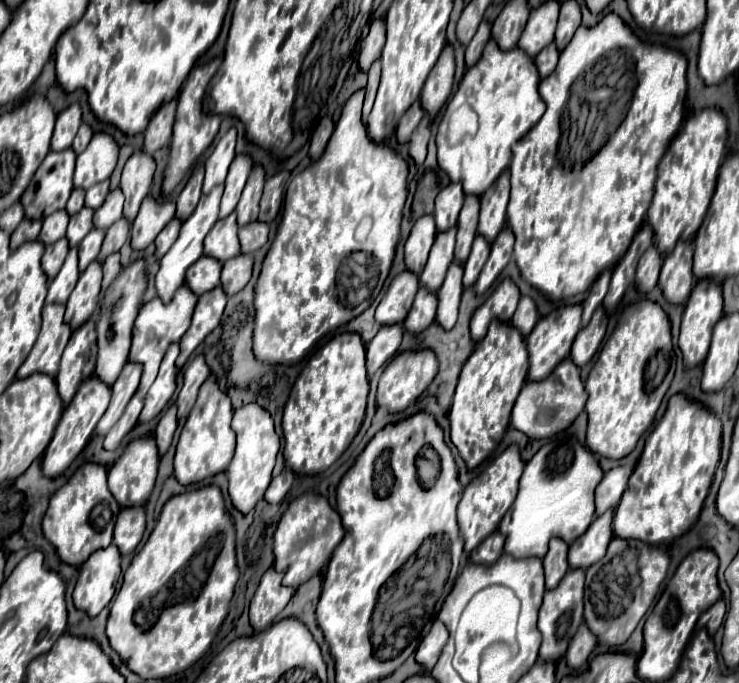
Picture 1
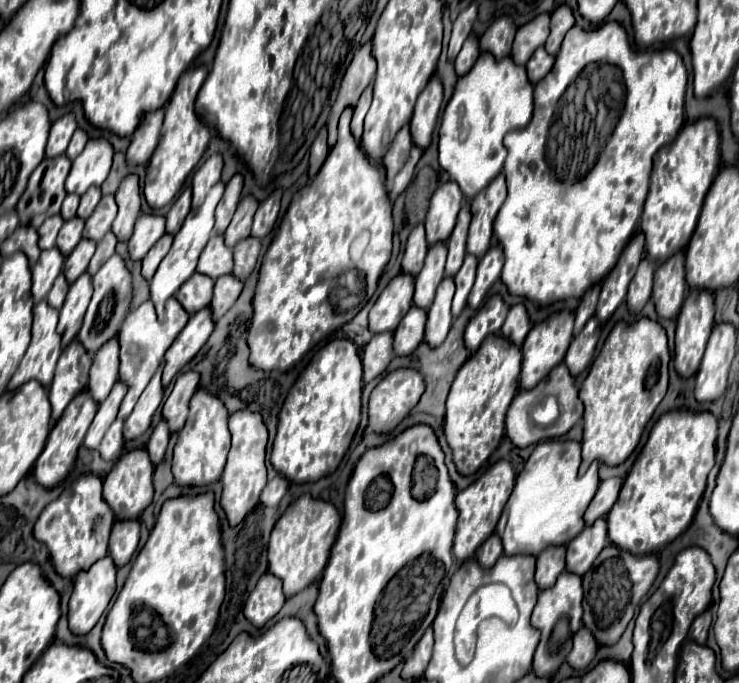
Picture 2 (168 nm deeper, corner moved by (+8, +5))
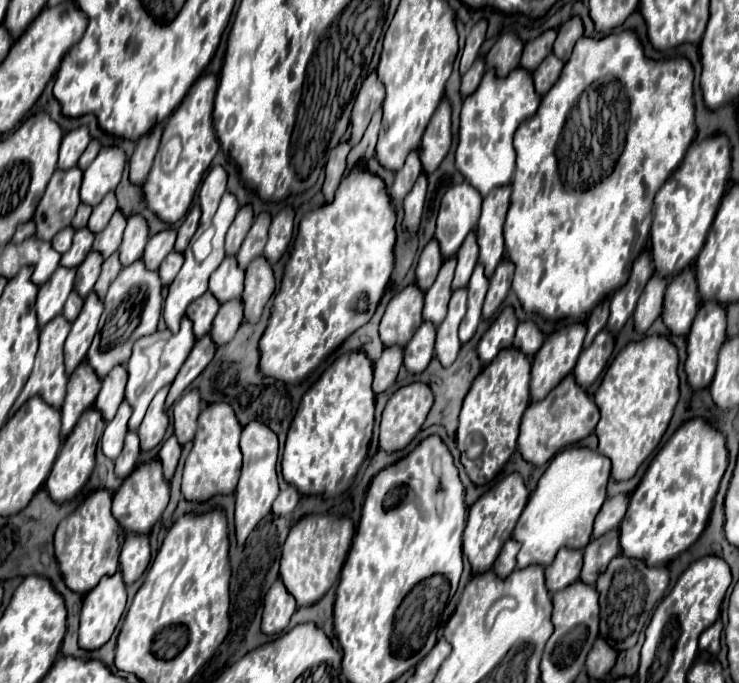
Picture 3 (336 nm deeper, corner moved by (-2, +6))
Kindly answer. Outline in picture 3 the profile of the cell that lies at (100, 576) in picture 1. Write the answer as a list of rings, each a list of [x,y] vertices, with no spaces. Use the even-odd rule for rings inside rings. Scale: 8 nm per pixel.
[[[122,574],[106,576],[84,596],[80,612],[80,648],[92,652],[102,648],[116,630],[126,608],[126,584]]]

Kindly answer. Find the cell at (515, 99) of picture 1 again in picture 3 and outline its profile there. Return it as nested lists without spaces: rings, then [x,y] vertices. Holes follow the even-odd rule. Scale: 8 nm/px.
[[[522,68],[512,70],[506,78],[496,78],[494,70],[486,70],[478,90],[464,100],[456,148],[456,166],[482,196],[486,196],[494,188],[510,184],[516,160],[512,136],[524,120],[536,114],[538,106],[540,96],[534,90],[532,76]]]

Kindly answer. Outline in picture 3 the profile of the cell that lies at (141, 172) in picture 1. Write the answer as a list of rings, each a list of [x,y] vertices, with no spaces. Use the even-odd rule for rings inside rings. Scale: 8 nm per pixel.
[[[130,216],[128,226],[124,230],[124,240],[120,246],[120,262],[122,266],[130,266],[142,258],[144,246],[148,242],[148,224],[142,216]]]

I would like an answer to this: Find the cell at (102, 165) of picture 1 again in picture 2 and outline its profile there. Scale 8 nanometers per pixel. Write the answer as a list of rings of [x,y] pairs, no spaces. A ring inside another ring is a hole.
[[[98,137],[90,139],[84,151],[72,161],[72,169],[66,179],[66,191],[82,195],[92,185],[102,185],[112,165],[112,145]]]

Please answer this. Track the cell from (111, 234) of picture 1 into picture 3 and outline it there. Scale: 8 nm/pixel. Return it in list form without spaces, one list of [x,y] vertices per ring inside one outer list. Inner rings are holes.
[[[112,254],[108,260],[104,260],[104,264],[102,264],[102,274],[100,274],[100,278],[98,278],[96,286],[94,286],[94,292],[98,294],[100,300],[104,300],[110,282],[114,282],[114,278],[120,274],[120,270],[122,270],[122,264],[120,264],[120,260],[118,260],[118,254]]]

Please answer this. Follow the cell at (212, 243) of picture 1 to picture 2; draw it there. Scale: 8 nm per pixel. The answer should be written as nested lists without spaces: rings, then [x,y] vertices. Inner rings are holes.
[[[212,235],[212,239],[206,243],[200,259],[198,269],[200,273],[218,279],[220,275],[232,273],[232,249],[224,243],[222,235]]]

